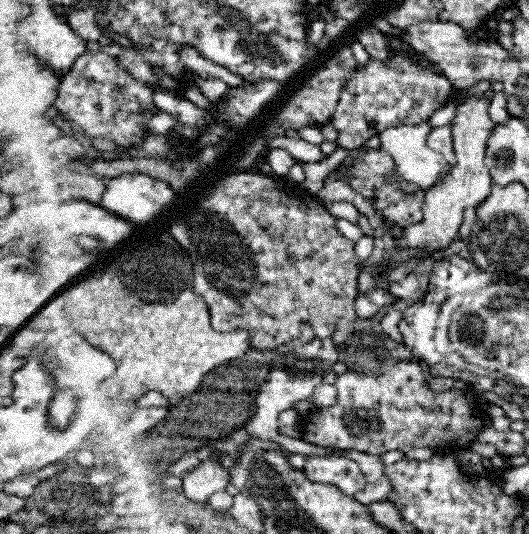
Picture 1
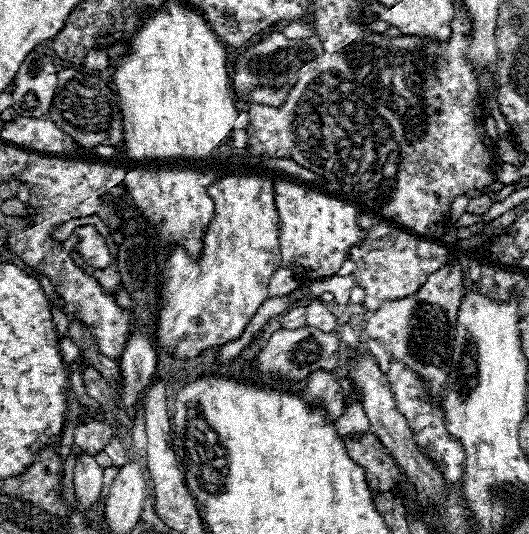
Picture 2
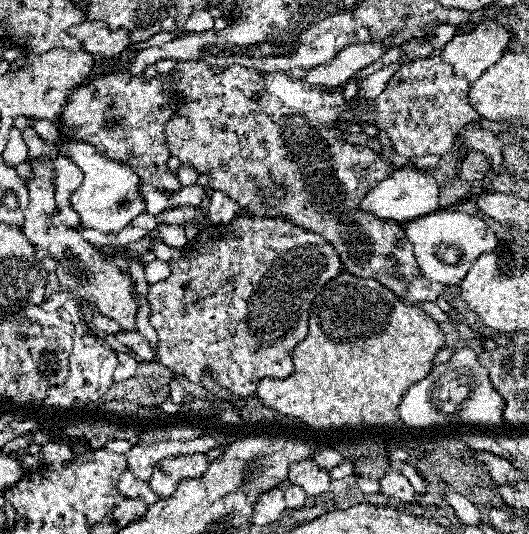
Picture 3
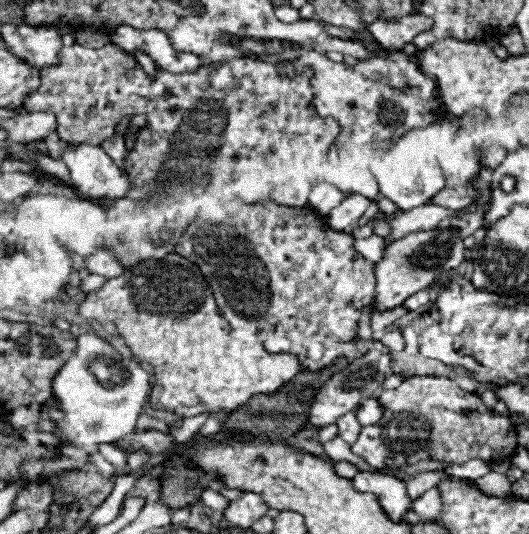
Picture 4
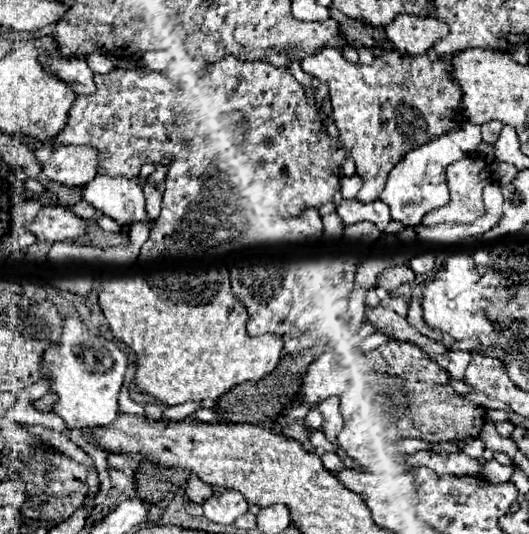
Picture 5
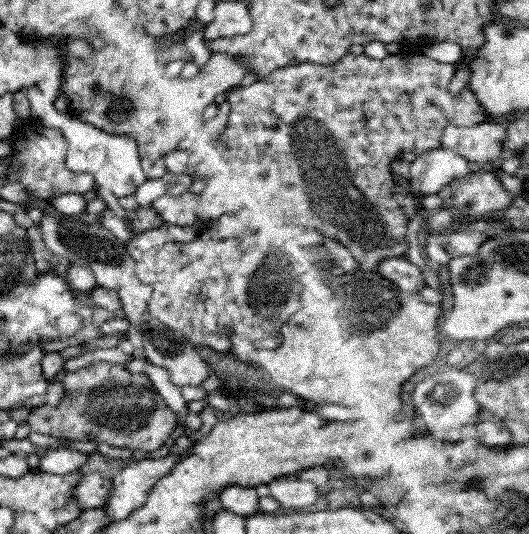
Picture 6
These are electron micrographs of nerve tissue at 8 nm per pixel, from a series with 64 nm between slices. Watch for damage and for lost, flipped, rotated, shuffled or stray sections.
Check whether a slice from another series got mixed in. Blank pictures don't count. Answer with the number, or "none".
2

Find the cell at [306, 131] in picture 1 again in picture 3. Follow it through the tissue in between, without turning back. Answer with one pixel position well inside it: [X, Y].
[188, 176]

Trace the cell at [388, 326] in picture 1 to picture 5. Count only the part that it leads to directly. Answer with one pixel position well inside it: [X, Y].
[398, 305]

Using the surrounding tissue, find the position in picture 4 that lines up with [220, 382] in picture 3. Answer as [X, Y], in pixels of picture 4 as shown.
[332, 359]

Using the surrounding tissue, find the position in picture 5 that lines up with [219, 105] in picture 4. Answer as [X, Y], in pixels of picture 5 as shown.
[238, 119]

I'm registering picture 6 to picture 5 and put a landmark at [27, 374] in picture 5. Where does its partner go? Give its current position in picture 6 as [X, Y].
[518, 409]

